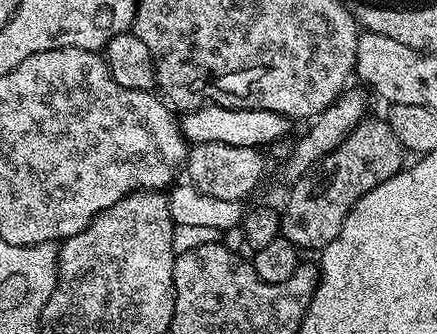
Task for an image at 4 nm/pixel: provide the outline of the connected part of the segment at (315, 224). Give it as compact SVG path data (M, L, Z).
M387 119L361 120L359 126L329 156L324 157L318 168L324 180L318 181L316 188L308 192L309 181L304 178L291 185L288 205L282 208L281 233L301 250L322 250L338 238L338 230L342 230L342 222L346 222L346 214L350 214L354 202L358 202L362 194L370 194L374 186L382 186L386 178L394 178L394 174L405 167L404 156L406 150L398 142L394 130L390 130Z

